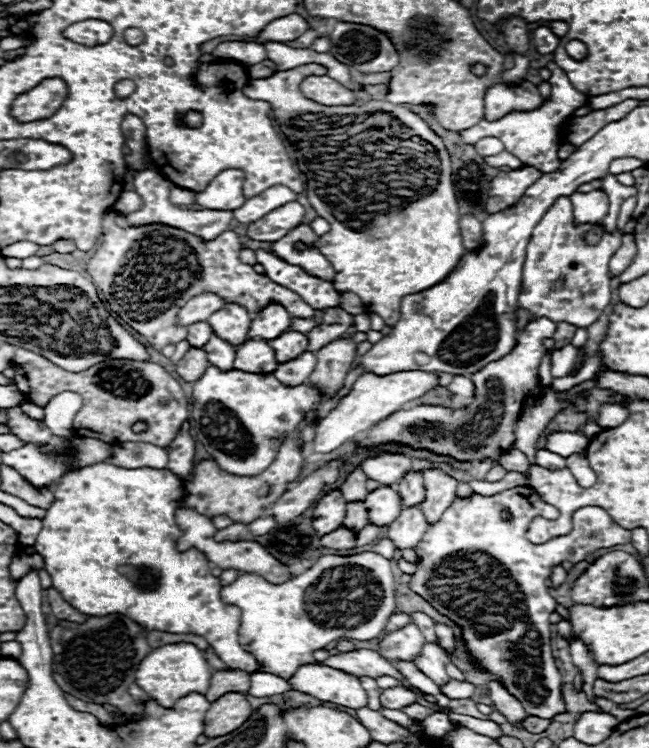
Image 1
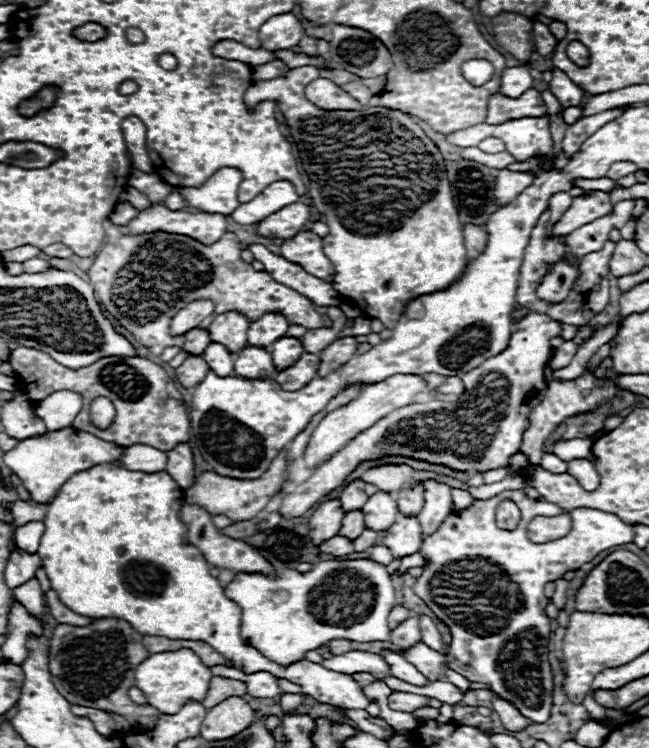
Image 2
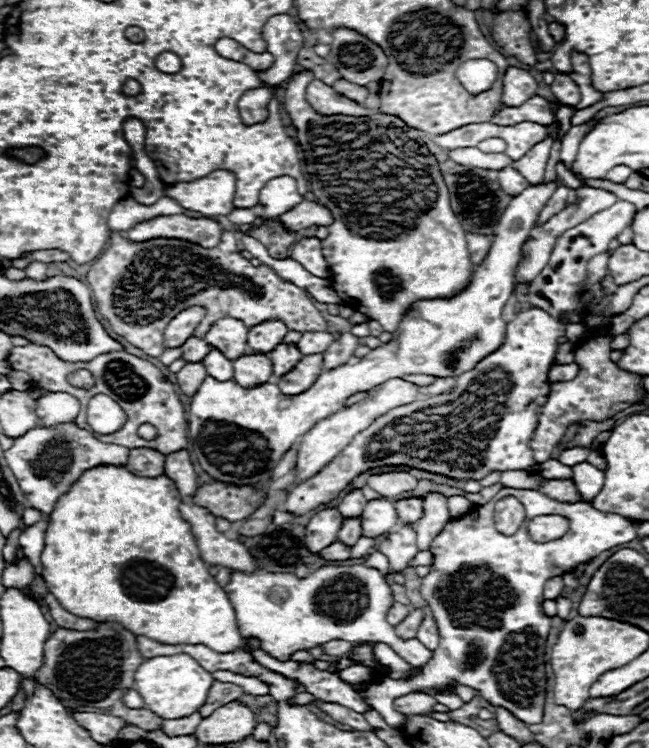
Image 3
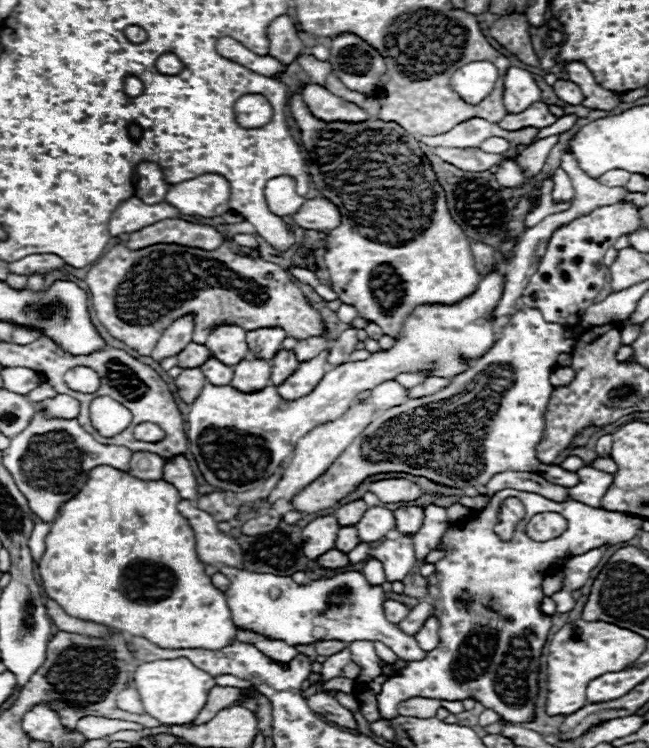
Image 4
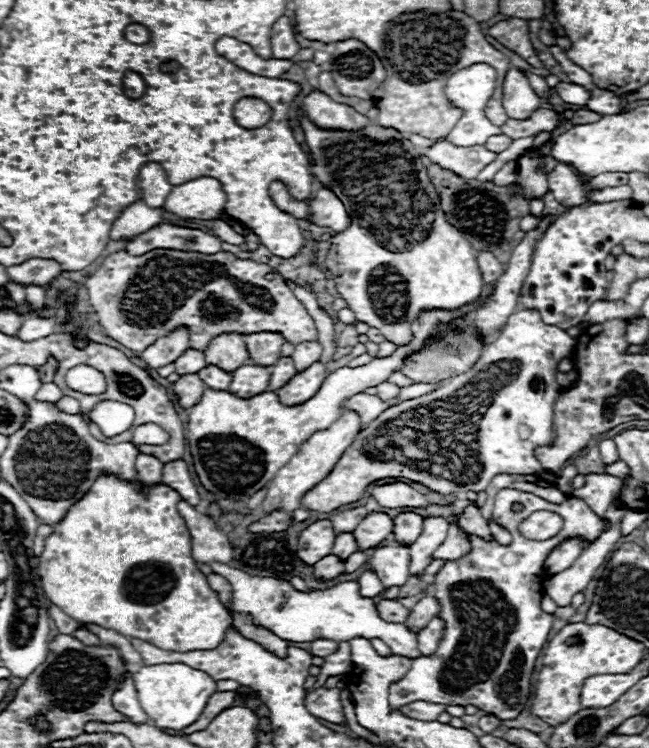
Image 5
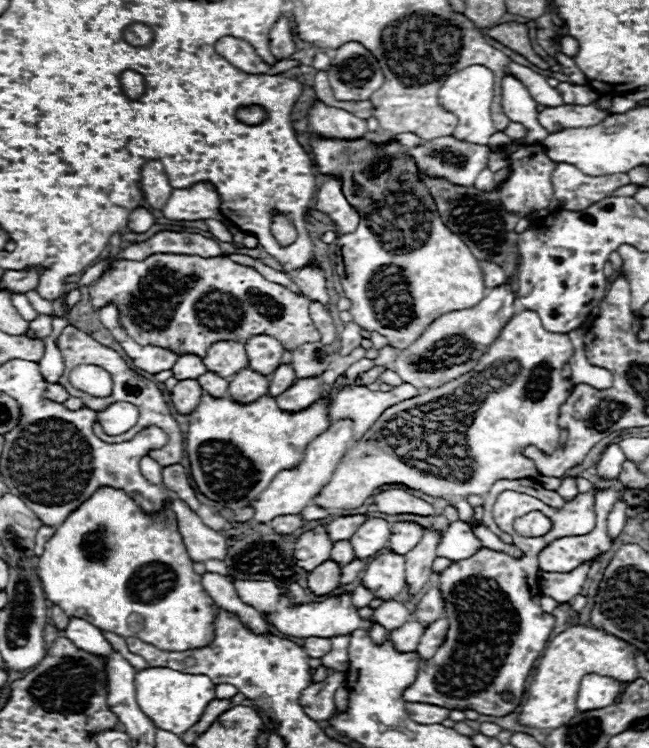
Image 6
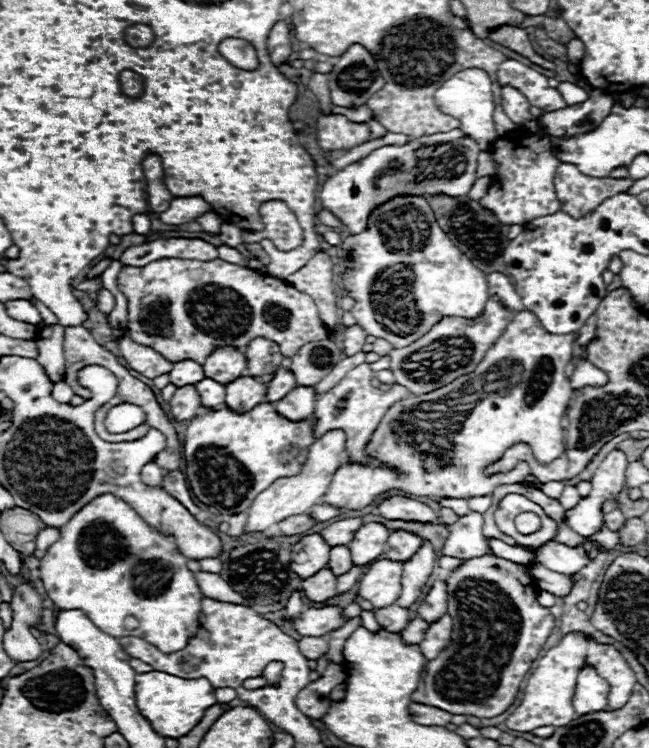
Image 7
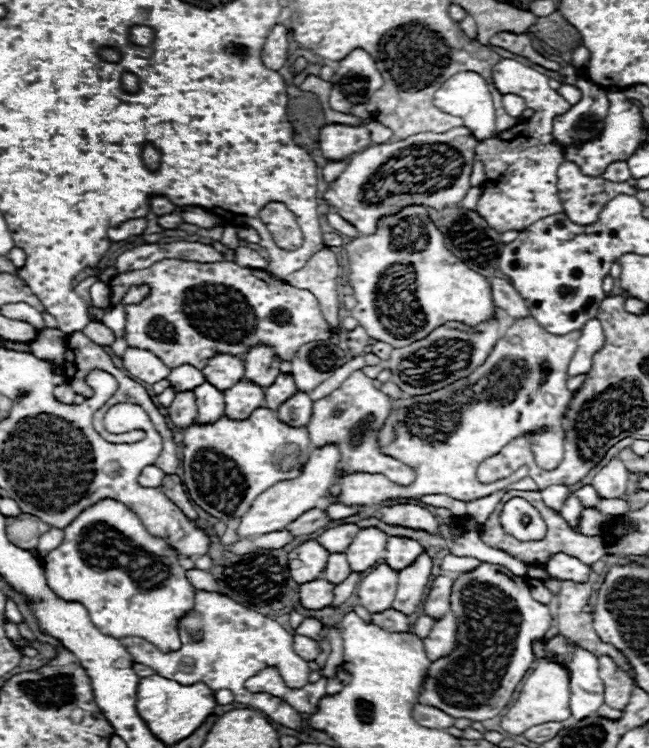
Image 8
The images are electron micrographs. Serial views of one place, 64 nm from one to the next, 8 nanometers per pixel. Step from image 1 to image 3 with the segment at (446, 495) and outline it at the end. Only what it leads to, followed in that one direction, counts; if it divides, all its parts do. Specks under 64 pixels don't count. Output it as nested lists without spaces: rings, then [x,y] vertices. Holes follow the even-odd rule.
[[[430,492],[424,498],[424,514],[416,522],[418,550],[428,550],[430,542],[446,526],[448,520],[450,520],[450,514],[448,514],[448,498],[444,494]]]

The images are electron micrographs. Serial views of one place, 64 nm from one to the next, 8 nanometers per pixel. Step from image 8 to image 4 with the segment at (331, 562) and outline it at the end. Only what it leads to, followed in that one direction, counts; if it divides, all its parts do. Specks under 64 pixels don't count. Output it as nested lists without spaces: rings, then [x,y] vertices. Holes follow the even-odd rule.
[[[344,526],[340,532],[338,532],[338,538],[336,538],[336,548],[342,550],[342,552],[350,552],[358,546],[360,538],[358,538],[358,528],[356,526]]]

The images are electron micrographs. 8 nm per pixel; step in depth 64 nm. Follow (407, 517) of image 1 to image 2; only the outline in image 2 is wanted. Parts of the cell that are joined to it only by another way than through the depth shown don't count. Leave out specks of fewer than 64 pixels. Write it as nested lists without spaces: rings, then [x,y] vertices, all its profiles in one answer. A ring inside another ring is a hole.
[[[398,516],[398,520],[386,530],[384,544],[392,550],[394,558],[418,552],[422,544],[422,528],[418,516]]]

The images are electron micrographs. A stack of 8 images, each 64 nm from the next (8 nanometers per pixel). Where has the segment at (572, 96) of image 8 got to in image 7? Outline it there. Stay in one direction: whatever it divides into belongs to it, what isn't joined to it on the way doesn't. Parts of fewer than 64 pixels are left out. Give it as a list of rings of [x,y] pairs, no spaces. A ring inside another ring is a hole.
[[[560,82],[558,92],[566,100],[566,104],[580,104],[588,99],[588,93],[572,82]]]

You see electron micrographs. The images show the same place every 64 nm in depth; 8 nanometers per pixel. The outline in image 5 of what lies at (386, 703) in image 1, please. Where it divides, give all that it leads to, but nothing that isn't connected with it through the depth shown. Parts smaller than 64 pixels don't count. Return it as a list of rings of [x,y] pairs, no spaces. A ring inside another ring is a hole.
[[[418,700],[418,702],[410,702],[410,704],[400,706],[400,710],[402,710],[402,714],[416,718],[416,720],[436,720],[440,716],[440,712],[446,710],[446,706]]]

